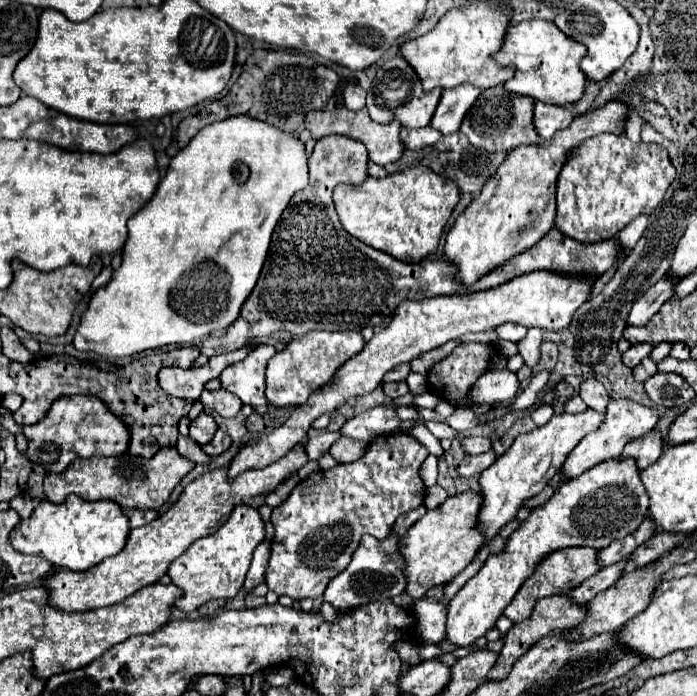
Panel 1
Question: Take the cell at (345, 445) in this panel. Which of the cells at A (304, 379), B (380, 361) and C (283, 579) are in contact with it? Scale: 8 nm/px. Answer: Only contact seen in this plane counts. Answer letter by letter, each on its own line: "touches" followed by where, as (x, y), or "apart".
A: apart
B: apart
C: touches (354, 460)

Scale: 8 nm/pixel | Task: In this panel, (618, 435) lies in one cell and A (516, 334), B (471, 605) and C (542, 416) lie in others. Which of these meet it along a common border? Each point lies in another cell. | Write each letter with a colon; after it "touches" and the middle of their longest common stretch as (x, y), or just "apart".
A: apart
B: touches (591, 467)
C: apart

